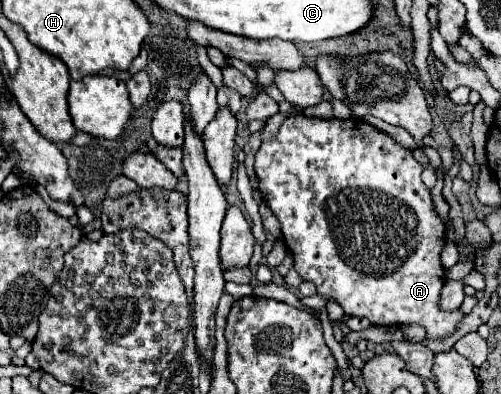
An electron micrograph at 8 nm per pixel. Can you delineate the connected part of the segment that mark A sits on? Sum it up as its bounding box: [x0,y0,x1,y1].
[254,115,464,341]

